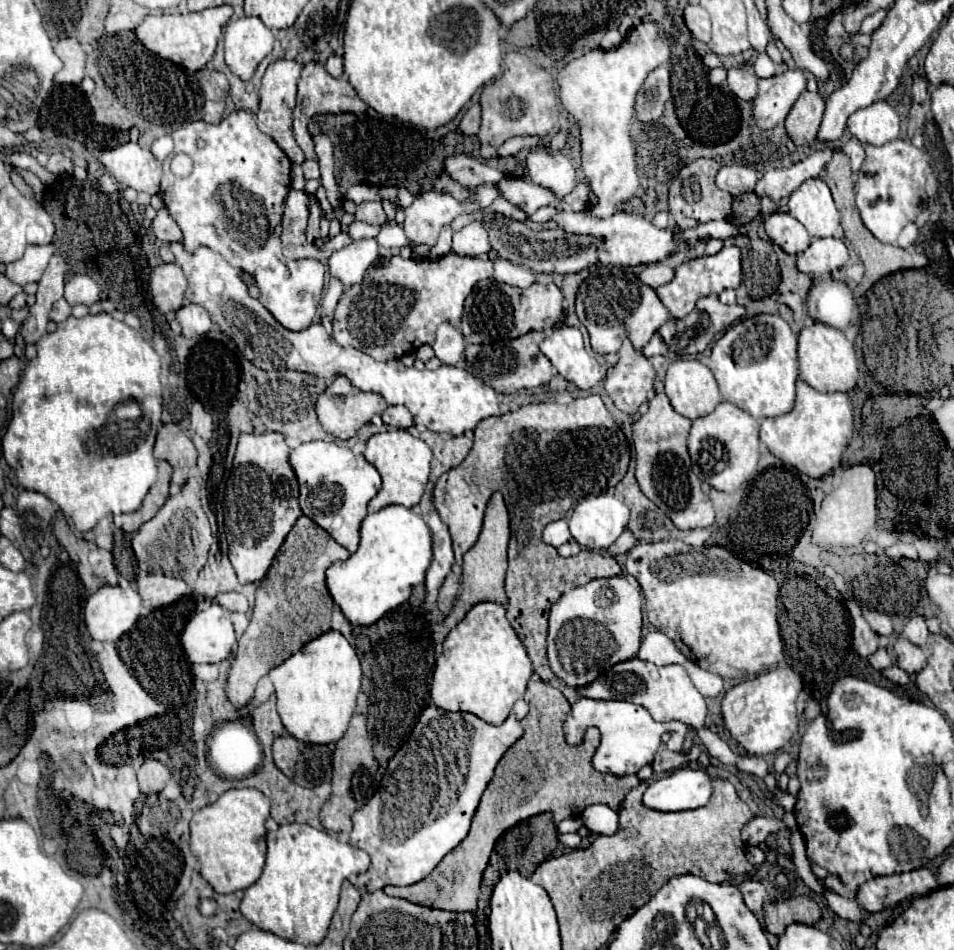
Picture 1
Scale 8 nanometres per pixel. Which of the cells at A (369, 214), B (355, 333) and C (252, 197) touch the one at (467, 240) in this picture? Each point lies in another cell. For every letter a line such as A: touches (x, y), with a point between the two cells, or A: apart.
A: apart
B: touches (468, 255)
C: apart

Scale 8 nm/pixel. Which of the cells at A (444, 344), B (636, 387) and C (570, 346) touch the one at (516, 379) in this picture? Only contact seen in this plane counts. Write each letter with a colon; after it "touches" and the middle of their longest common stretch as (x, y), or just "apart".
A: touches (464, 352)
B: apart
C: touches (543, 352)

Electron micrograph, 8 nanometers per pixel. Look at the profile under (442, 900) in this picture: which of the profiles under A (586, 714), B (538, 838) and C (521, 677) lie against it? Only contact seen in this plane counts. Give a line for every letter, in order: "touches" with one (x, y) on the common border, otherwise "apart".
A: touches (582, 738)
B: touches (532, 816)
C: touches (526, 688)

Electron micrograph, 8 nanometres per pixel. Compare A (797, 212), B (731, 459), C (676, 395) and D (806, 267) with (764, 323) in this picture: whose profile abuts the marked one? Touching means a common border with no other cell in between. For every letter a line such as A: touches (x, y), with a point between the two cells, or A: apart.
A: apart
B: touches (738, 407)
C: touches (716, 383)
D: apart

